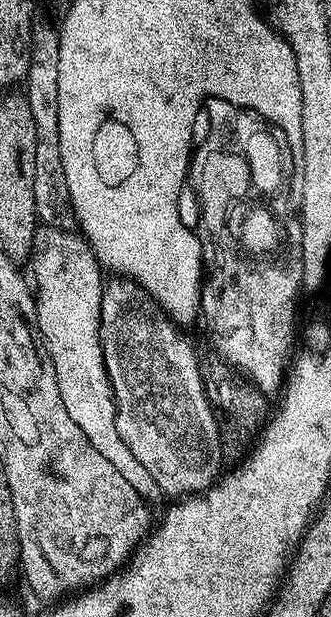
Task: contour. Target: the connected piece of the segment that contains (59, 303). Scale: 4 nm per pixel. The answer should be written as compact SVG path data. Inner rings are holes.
M47 225L39 226L34 233L34 250L32 252L34 263L34 279L32 275L32 283L36 288L36 302L38 304L38 328L42 334L42 339L46 343L48 353L52 357L52 365L56 369L56 381L60 385L60 397L64 397L64 409L68 409L68 413L72 413L72 421L76 421L76 425L80 425L80 429L84 433L84 437L88 437L88 441L92 441L92 445L104 457L108 457L108 461L112 461L112 465L116 465L116 470L128 480L128 485L132 485L132 489L136 489L136 493L140 493L143 499L153 501L159 498L160 492L156 481L152 481L152 473L148 473L148 469L144 469L144 465L140 465L140 461L136 461L136 457L132 457L132 449L128 449L128 445L124 445L124 441L120 437L120 433L116 429L116 405L114 404L114 394L110 388L110 378L106 372L104 365L104 357L102 356L102 342L100 341L100 317L102 316L102 289L104 286L103 268L100 266L98 258L90 250L89 243L81 234L75 233L70 229L60 227L49 227Z

